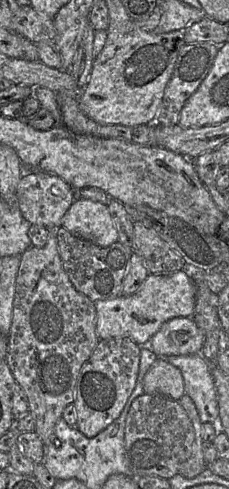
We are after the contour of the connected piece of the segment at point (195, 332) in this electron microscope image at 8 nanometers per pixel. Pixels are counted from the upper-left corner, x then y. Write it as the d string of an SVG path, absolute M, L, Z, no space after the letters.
M178 317L162 324L149 341L150 349L158 357L201 354L204 334L192 317Z

